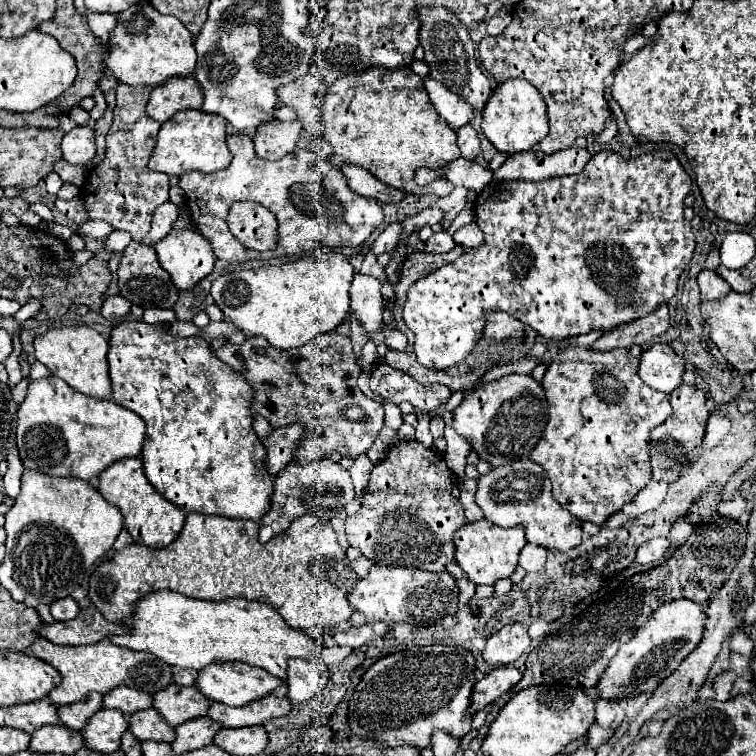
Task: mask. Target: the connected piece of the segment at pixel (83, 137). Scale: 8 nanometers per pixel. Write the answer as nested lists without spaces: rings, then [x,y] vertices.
[[[74,127],[70,133],[64,135],[64,139],[60,143],[60,151],[64,155],[64,161],[78,165],[78,167],[88,167],[88,163],[96,155],[94,129]]]

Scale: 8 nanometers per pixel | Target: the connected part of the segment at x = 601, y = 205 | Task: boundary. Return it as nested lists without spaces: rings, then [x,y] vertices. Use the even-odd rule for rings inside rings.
[[[604,149],[598,151],[596,155],[590,157],[586,167],[578,175],[566,175],[560,177],[558,181],[500,181],[496,183],[496,197],[494,197],[494,183],[484,189],[476,201],[474,201],[474,213],[476,213],[476,223],[484,231],[484,245],[478,249],[466,251],[462,257],[458,257],[454,263],[448,263],[424,277],[420,277],[416,283],[410,285],[408,289],[408,301],[404,305],[404,323],[406,327],[416,335],[414,343],[414,353],[420,365],[424,367],[436,367],[436,369],[446,369],[456,363],[460,363],[476,345],[480,339],[482,327],[484,327],[484,313],[486,311],[506,311],[512,313],[512,317],[528,323],[534,327],[544,339],[570,339],[578,337],[584,333],[590,333],[594,329],[604,329],[610,331],[622,323],[628,323],[632,319],[644,317],[652,313],[660,303],[666,303],[670,297],[676,293],[678,277],[684,271],[684,267],[690,263],[692,253],[694,253],[694,235],[690,223],[684,219],[684,199],[692,191],[692,179],[676,159],[672,151],[654,151],[646,153],[634,159],[624,159],[618,153]]]

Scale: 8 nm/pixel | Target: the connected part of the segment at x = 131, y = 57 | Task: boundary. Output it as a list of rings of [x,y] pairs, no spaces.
[[[150,3],[132,5],[118,13],[118,21],[108,41],[106,67],[124,85],[158,87],[172,75],[190,75],[196,65],[194,37],[176,19],[158,13]]]

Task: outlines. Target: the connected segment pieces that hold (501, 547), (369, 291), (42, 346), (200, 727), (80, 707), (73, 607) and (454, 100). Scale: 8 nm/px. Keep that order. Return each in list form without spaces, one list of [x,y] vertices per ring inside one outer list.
[[[480,519],[474,523],[466,523],[460,527],[454,535],[456,543],[456,561],[464,569],[464,573],[474,581],[476,585],[494,585],[496,579],[510,577],[518,565],[520,549],[526,545],[524,541],[524,529],[520,525],[502,529],[488,519]]]
[[[356,275],[350,285],[350,313],[358,317],[364,327],[368,341],[372,341],[372,333],[376,333],[382,323],[382,293],[380,283],[368,275]]]
[[[86,325],[48,329],[44,335],[38,335],[34,341],[36,359],[44,363],[52,371],[52,375],[68,381],[72,389],[96,399],[110,399],[112,395],[106,353],[108,353],[108,339],[100,335],[96,329]]]
[[[198,717],[198,719],[190,719],[190,721],[176,725],[174,727],[176,739],[170,743],[172,753],[180,755],[184,751],[200,749],[200,747],[212,743],[212,737],[216,735],[218,729],[220,729],[220,725],[216,725],[216,721],[212,721],[208,717]]]
[[[90,693],[82,701],[58,707],[58,717],[60,723],[66,725],[68,729],[82,729],[84,723],[98,711],[102,709],[102,695],[100,693]]]
[[[64,597],[60,601],[54,601],[50,605],[50,611],[52,611],[52,617],[56,621],[68,621],[68,619],[72,619],[72,617],[78,615],[80,607],[78,607],[78,603],[72,597]]]
[[[426,77],[424,87],[430,93],[430,101],[434,109],[440,113],[444,121],[448,121],[448,125],[452,125],[452,129],[460,129],[476,117],[476,109],[472,109],[472,105],[468,105],[448,89],[444,89],[444,85],[440,85],[438,81],[432,81],[430,77]]]

